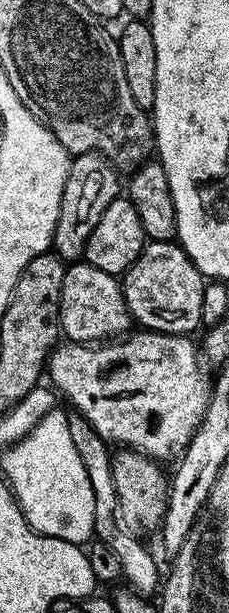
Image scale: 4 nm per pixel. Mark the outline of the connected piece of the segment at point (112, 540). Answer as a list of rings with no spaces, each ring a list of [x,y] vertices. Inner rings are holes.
[[[75,412],[68,414],[68,423],[70,424],[70,436],[74,439],[74,448],[78,448],[78,456],[82,456],[82,464],[86,464],[86,476],[90,476],[90,488],[94,488],[95,537],[99,541],[105,542],[110,548],[114,548],[114,553],[119,560],[122,560],[123,581],[131,589],[141,596],[152,596],[152,593],[155,595],[162,582],[162,570],[160,574],[151,552],[144,547],[145,543],[134,537],[129,530],[121,527],[118,492],[114,492],[112,454],[109,443],[99,438],[93,432],[92,427]]]

